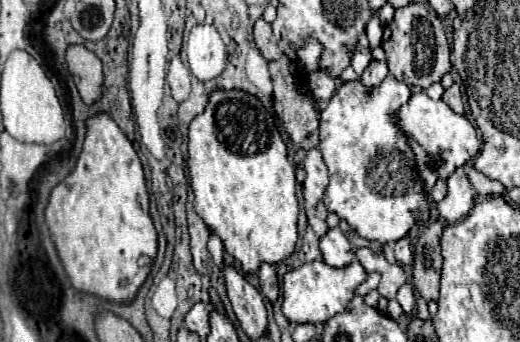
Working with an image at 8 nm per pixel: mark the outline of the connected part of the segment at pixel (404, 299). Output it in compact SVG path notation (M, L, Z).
M405 282L405 284L399 288L397 300L399 300L399 304L401 304L401 308L403 308L405 314L411 314L411 312L413 312L413 308L415 308L415 296L413 296L411 284Z

